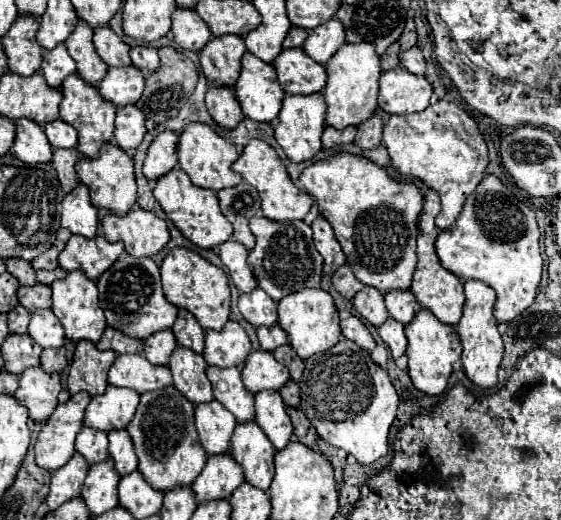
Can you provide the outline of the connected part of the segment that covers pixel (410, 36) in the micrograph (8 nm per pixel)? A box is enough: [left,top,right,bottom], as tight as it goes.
[398,18,416,50]

